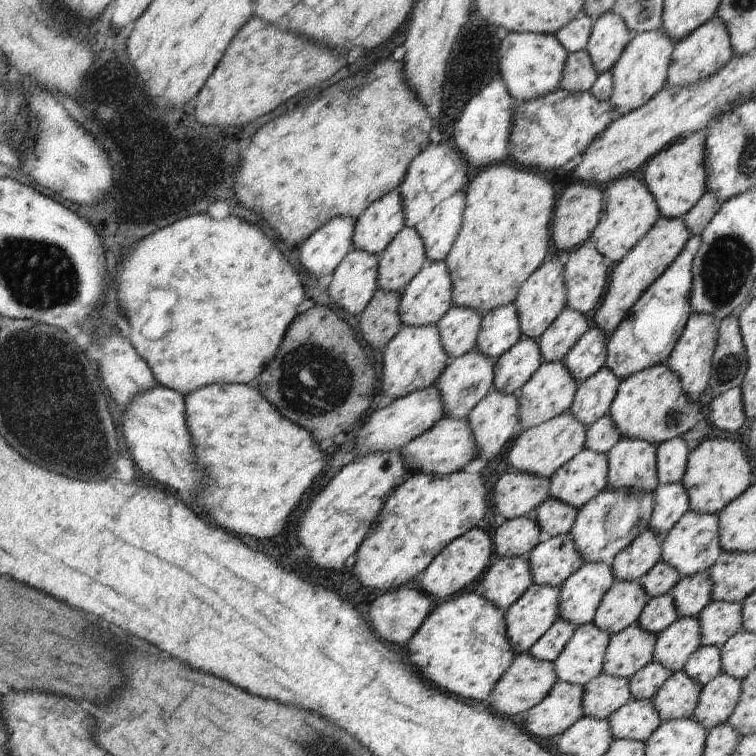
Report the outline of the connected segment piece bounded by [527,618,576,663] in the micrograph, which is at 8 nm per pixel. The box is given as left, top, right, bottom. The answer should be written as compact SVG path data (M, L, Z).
M559 618L527 653L539 661L553 663L564 650L575 630L576 626Z

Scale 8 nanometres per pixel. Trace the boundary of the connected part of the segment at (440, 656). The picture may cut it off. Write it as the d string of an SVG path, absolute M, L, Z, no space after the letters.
M472 592L458 596L454 600L448 600L434 607L424 619L422 626L404 644L408 650L408 660L412 660L412 664L422 672L424 678L428 678L434 684L434 687L466 700L474 700L475 704L486 705L487 698L491 695L498 679L516 658L516 653L513 652L507 639L504 615L505 611L482 595Z

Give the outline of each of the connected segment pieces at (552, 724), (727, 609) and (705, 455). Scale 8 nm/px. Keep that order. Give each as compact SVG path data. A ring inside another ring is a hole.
M556 681L544 700L520 714L522 730L542 738L561 735L584 716L583 696L583 686Z
M711 600L696 616L701 624L702 645L722 648L724 643L743 630L741 603Z
M728 439L706 440L689 452L687 467L681 483L687 490L689 510L697 513L718 514L740 493L754 483L752 469L740 444Z

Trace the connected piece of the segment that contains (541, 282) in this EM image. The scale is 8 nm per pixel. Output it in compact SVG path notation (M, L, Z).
M552 252L549 258L540 265L520 287L518 296L513 302L518 313L522 338L538 341L544 331L556 320L566 307L566 287L563 279L563 258Z

